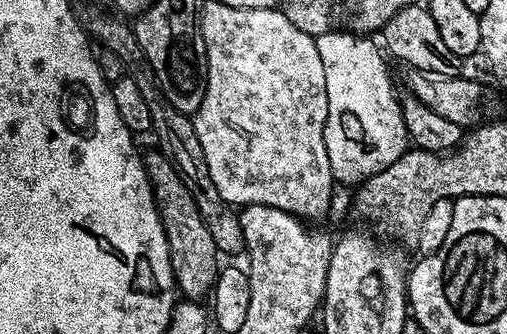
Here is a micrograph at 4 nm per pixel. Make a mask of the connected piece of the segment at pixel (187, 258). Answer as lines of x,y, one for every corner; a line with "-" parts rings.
154,151
146,153
145,165
161,226
169,244
169,262
175,286
182,295
183,292
187,295
184,297
188,301
199,302
215,287
215,278
221,271
221,253
213,242
213,234
209,234
209,226
205,226
201,218
201,210
197,210
197,202
193,202
193,194
189,194
189,186
185,186
181,174
170,159
162,151

